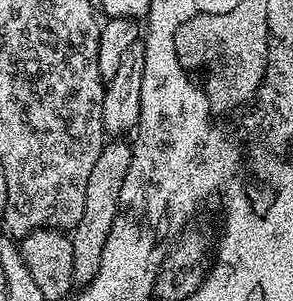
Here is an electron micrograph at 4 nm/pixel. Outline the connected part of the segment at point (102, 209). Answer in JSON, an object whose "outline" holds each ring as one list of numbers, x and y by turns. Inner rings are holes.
{"outline":[[106,142,91,169,91,177,87,177,87,197,83,197,83,217,79,217,79,225,71,232,75,249,74,284,89,283,95,277,95,273,99,273,99,261,103,261,103,245,107,245,111,225,115,225,119,209,119,193,123,193,123,180,127,177,127,169,131,169,132,156,133,148,128,142]]}

